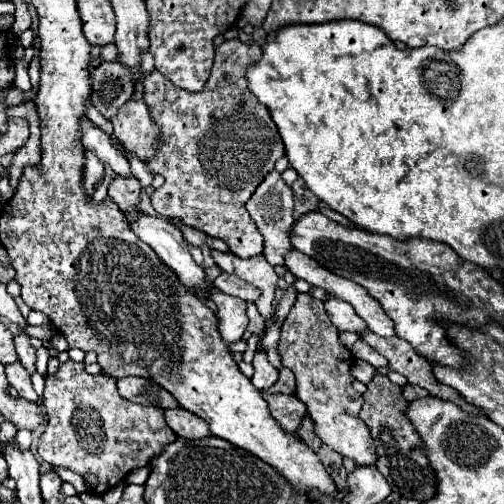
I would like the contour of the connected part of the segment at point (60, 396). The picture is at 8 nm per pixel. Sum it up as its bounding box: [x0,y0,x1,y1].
[37,360,177,494]

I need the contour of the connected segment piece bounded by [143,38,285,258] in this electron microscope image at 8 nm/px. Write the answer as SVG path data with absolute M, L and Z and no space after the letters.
M237 38L225 40L221 46L215 48L215 64L203 92L191 94L179 90L157 70L147 74L143 82L145 86L143 100L149 108L149 116L159 126L159 138L161 138L157 152L153 154L153 158L145 160L145 164L151 172L161 174L165 178L165 184L151 194L151 206L161 216L179 218L181 222L205 232L207 236L221 238L229 246L229 250L241 258L251 258L263 252L261 234L257 232L257 226L249 218L245 202L251 198L257 184L261 184L261 180L273 170L275 160L279 160L285 154L281 136L269 116L269 110L263 104L257 104L257 98L247 92L245 68L249 62L259 58L261 58L261 48L255 42L243 44Z

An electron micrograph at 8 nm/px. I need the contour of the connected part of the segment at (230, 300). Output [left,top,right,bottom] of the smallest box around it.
[213,292,249,344]

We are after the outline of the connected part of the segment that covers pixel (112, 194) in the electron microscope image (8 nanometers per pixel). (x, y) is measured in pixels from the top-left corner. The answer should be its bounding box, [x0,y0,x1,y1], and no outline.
[109,178,141,220]

